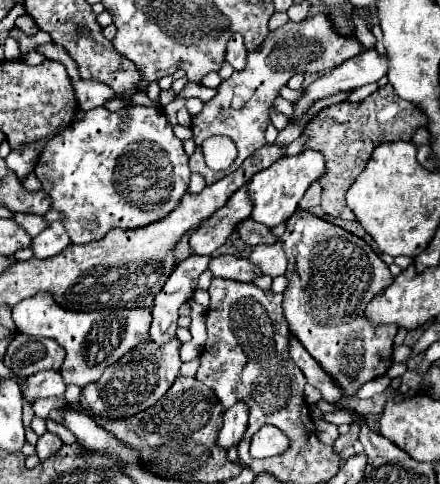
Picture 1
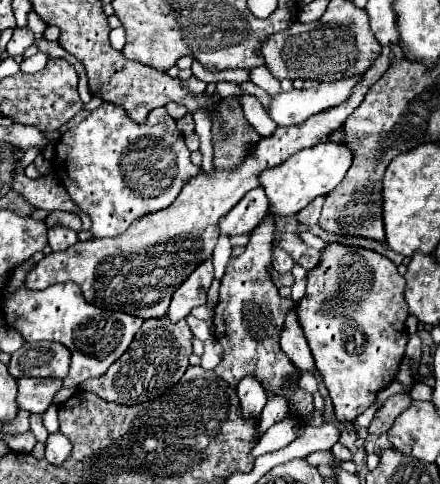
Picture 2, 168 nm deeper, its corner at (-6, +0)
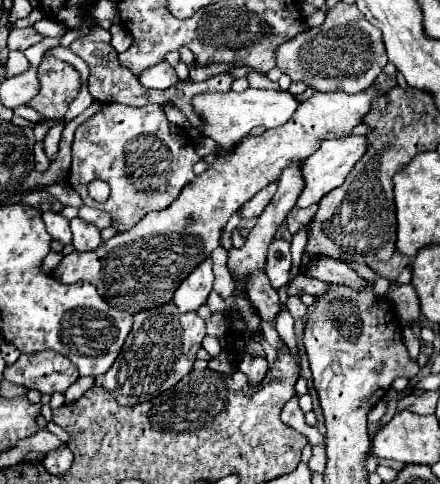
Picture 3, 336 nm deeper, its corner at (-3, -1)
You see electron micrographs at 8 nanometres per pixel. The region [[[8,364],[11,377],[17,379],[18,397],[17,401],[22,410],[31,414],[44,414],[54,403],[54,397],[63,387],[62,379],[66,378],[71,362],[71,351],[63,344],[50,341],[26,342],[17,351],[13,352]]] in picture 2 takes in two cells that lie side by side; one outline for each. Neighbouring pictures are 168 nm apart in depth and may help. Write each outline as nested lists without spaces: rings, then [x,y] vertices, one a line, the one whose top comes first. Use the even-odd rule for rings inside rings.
[[[50,341],[26,342],[13,352],[8,364],[11,377],[66,378],[71,351],[63,344]]]
[[[24,377],[17,379],[17,401],[22,410],[44,414],[54,403],[54,397],[63,387],[62,379]]]

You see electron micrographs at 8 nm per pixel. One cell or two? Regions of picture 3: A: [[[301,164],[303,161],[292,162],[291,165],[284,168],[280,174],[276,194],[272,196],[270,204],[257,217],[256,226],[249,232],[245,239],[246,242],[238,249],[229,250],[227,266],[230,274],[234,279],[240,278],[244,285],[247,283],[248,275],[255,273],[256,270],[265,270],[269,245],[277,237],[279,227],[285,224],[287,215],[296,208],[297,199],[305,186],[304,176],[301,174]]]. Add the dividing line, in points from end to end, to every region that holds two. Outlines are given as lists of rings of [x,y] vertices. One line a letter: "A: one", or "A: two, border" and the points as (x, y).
A: one

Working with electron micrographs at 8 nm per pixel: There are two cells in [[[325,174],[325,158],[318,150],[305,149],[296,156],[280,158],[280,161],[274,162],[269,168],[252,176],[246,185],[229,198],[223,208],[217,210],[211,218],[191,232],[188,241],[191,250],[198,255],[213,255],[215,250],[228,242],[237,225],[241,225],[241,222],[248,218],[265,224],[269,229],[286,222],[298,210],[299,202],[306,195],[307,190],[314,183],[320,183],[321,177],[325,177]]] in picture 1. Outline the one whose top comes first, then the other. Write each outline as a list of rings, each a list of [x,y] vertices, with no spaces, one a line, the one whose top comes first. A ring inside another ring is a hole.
[[[305,149],[300,154],[284,156],[269,168],[257,172],[246,183],[248,193],[253,201],[252,219],[272,229],[282,222],[286,222],[298,210],[299,202],[306,195],[307,190],[314,184],[320,183],[325,177],[325,158],[318,150]]]
[[[246,185],[229,198],[223,208],[198,226],[189,236],[189,245],[194,254],[213,255],[215,250],[224,246],[234,234],[237,225],[252,218],[253,201]]]

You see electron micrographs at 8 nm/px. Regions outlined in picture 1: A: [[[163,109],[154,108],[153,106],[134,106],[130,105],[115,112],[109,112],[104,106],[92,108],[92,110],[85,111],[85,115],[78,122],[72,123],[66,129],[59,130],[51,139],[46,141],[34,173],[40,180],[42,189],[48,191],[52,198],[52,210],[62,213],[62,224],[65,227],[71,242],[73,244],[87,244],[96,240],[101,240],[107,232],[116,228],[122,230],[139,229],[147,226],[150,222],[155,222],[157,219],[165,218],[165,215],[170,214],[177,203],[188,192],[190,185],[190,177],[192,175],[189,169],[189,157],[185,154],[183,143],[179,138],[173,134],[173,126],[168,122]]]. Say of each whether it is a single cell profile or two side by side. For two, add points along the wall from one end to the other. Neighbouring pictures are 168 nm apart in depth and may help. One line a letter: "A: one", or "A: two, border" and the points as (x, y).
A: one

